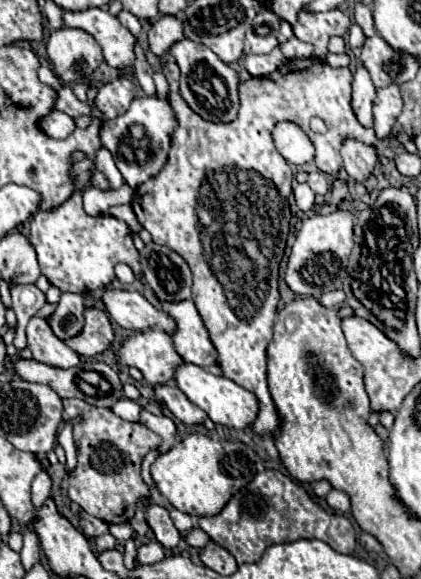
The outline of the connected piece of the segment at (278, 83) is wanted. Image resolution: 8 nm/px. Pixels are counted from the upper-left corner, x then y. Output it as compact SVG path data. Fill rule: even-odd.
M318 57L292 59L282 65L278 71L266 77L250 77L240 83L240 113L230 123L212 123L204 121L198 113L188 109L188 103L180 99L178 93L178 65L174 59L164 63L164 75L170 83L168 101L176 113L178 127L172 133L172 147L168 163L160 175L142 183L134 197L132 209L138 217L138 223L152 235L152 241L164 247L174 249L192 269L192 301L200 311L200 317L210 333L210 339L218 351L220 369L228 379L240 387L252 391L260 401L260 413L254 421L258 433L274 433L280 425L278 413L274 409L272 397L266 383L266 347L272 341L272 325L276 317L276 307L280 301L278 295L278 267L284 255L288 225L290 225L290 207L288 199L292 195L292 171L286 159L278 153L272 141L272 129L280 121L292 121L302 127L316 147L316 167L332 177L338 177L342 171L340 149L346 139L356 139L364 145L376 147L380 139L374 133L374 127L366 129L356 119L350 107L350 83L352 73L348 67L334 69ZM318 117L326 125L326 133L310 131L310 119Z

